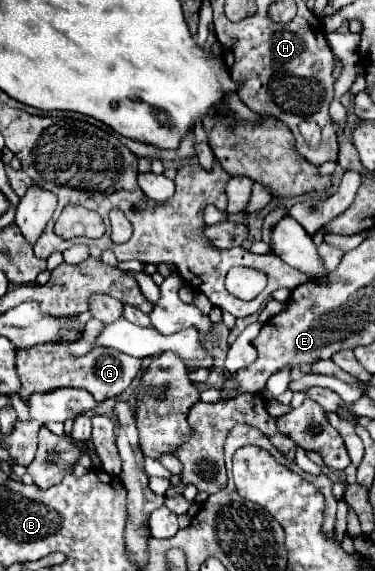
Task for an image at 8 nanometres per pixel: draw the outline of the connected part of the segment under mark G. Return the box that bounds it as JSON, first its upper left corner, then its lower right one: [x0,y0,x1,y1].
[17,342,141,402]

